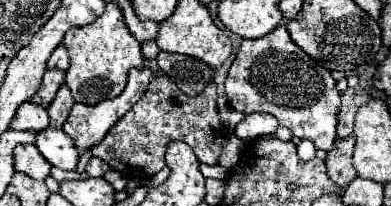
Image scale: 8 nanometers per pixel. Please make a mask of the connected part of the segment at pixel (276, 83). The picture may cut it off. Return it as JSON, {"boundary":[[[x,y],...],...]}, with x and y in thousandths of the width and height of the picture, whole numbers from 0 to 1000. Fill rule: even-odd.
{"boundary":[[[726,121],[665,189],[624,189],[614,248],[578,374],[583,500],[634,549],[691,549],[721,617],[737,617],[747,655],[793,675],[808,723],[844,733],[859,694],[859,617],[870,549],[870,451],[849,354],[777,257],[742,180]]]}

